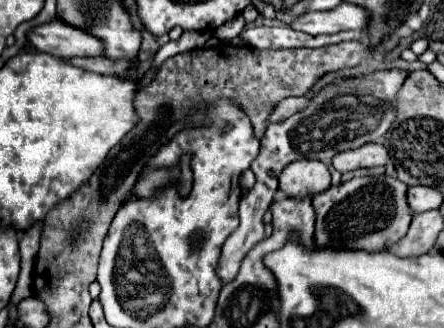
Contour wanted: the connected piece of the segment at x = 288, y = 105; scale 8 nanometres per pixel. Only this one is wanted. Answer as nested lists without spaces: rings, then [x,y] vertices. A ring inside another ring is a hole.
[[[301,96],[301,98],[285,98],[285,100],[281,100],[281,102],[273,108],[269,120],[271,120],[271,122],[281,122],[281,120],[293,116],[293,112],[299,112],[301,108],[305,108],[307,102],[309,102],[309,100],[303,98],[303,96]]]

